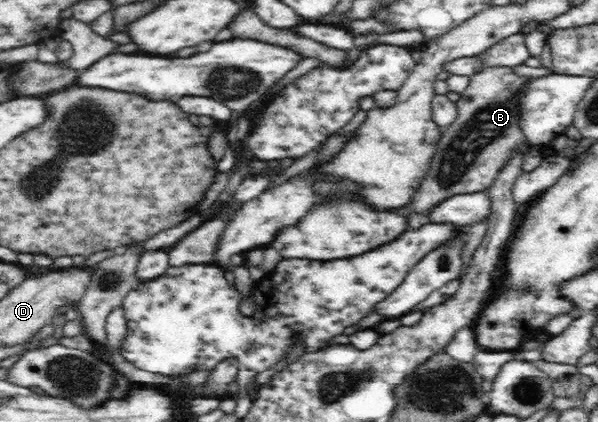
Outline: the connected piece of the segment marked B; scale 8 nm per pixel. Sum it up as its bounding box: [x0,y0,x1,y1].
[398,66,537,216]

